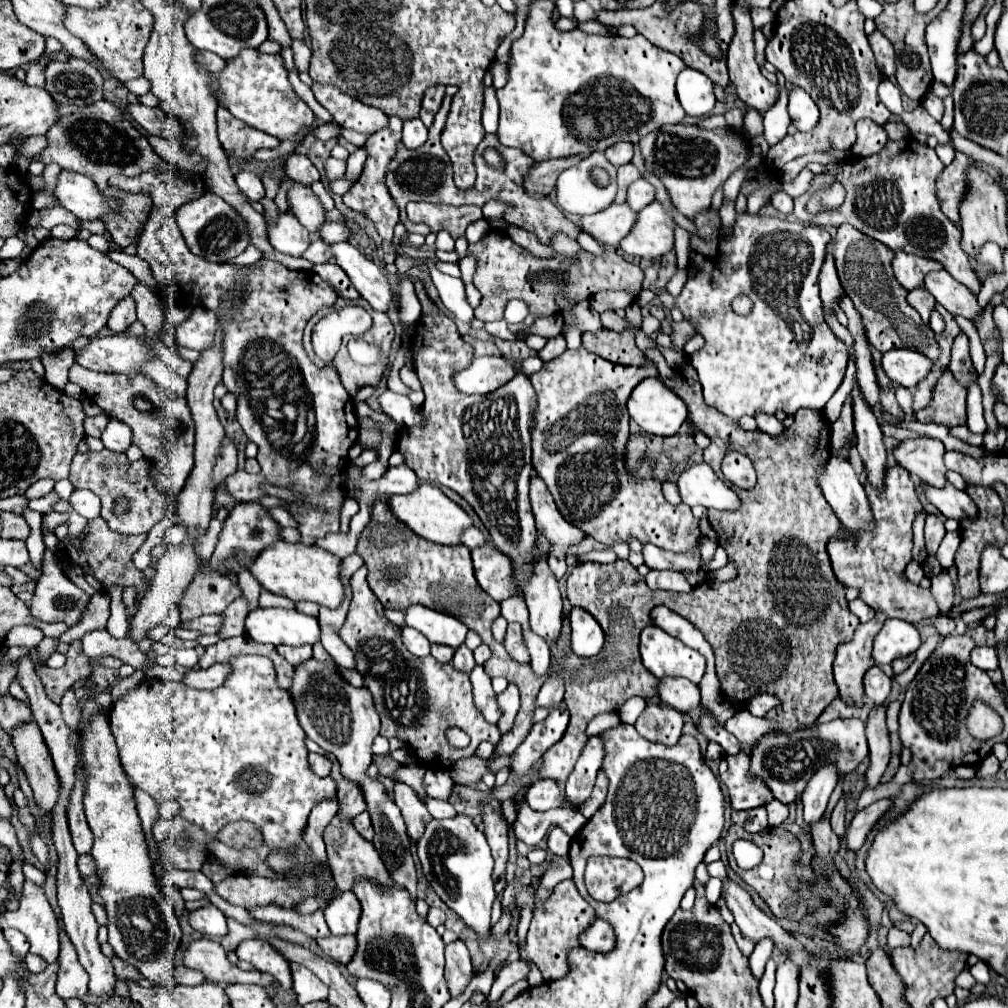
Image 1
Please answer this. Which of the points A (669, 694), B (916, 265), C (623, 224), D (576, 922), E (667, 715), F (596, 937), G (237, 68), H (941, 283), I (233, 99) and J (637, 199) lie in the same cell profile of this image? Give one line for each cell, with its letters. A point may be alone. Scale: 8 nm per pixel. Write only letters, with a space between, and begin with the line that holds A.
A
B
C
D
E
F
G I
H
J

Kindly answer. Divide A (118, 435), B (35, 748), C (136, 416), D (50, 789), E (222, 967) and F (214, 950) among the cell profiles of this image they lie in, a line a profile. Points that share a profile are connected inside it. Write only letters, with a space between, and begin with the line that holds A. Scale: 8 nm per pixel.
A
B D
C
E F

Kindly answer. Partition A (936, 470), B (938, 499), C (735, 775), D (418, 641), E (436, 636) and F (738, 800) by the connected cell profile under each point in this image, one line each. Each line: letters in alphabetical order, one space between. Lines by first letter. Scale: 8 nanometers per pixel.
A
B
C F
D
E

